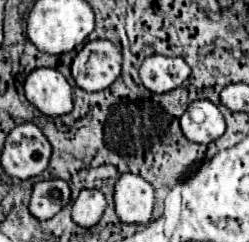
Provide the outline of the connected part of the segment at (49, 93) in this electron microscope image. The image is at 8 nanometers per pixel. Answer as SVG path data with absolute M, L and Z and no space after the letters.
M36 68L26 76L24 94L46 116L72 112L72 86L54 68Z

